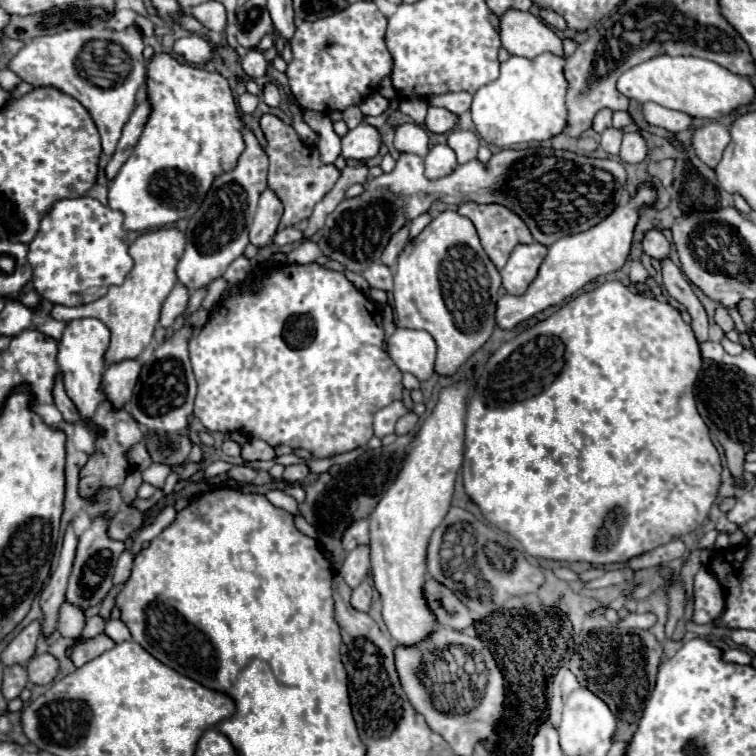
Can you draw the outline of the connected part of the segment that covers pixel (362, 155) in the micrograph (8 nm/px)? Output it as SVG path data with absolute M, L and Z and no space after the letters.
M360 123L342 137L342 155L346 159L372 159L380 153L382 137L376 127Z

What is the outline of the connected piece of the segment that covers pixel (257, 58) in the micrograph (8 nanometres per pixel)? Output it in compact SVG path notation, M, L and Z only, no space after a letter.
M250 49L248 55L242 59L242 67L250 79L258 79L258 77L266 75L268 61L264 59L264 55L258 49Z

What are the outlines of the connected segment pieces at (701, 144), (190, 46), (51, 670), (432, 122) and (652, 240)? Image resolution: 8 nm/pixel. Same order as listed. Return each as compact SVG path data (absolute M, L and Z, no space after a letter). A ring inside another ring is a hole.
M708 123L702 129L694 131L696 155L704 159L704 163L712 169L720 163L720 157L728 147L728 141L728 127L724 127L722 123Z
M188 35L174 43L174 53L192 65L206 65L214 57L214 47L204 37Z
M50 653L36 655L30 665L28 665L28 677L34 685L48 685L56 677L58 671L58 661Z
M428 107L428 115L426 115L426 129L432 133L448 133L458 125L458 117L444 109L444 107Z
M652 229L652 231L646 233L646 237L644 237L644 241L642 241L642 249L644 249L646 255L650 255L650 257L656 259L656 261L664 261L664 257L670 259L670 243L668 243L668 239L666 239L660 231L656 231L656 229Z

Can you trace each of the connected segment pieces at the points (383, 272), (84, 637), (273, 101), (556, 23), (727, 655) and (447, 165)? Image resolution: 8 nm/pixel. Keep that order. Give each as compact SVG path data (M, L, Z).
M382 263L370 265L370 267L362 273L362 277L364 277L364 279L368 281L368 285L374 287L374 289L382 289L382 291L386 291L386 293L392 291L392 271L390 271L386 265L382 265Z
M92 617L92 619L86 623L86 627L82 629L80 637L74 639L74 643L66 649L66 657L72 657L72 649L74 649L74 645L78 645L80 641L88 641L88 639L100 635L100 633L104 633L104 621L102 621L100 617Z
M266 83L264 85L264 101L270 105L270 107L278 107L280 101L282 101L282 95L280 95L280 89L276 83Z
M538 7L538 15L544 19L544 23L548 23L552 29L558 29L558 31L564 31L566 29L566 21L564 17L560 17L558 13L552 13L552 9L540 9Z
M728 649L728 651L722 651L722 659L728 663L748 665L752 661L752 655L748 651L742 651L742 649Z
M434 145L428 155L424 157L426 163L426 177L438 179L450 175L456 169L456 153L448 145Z

